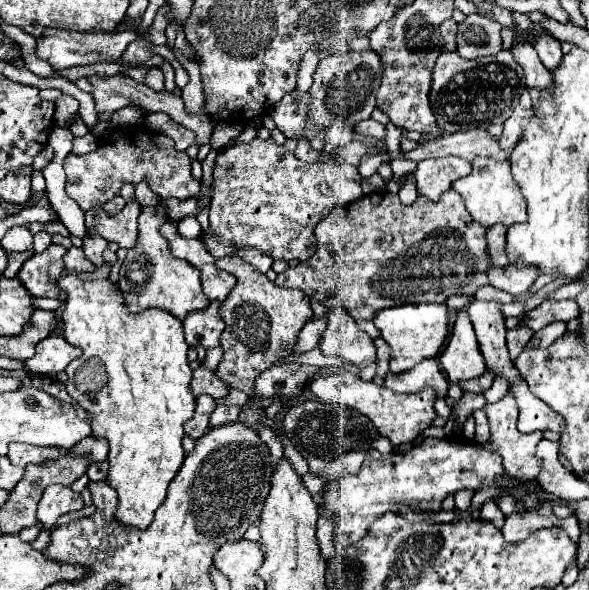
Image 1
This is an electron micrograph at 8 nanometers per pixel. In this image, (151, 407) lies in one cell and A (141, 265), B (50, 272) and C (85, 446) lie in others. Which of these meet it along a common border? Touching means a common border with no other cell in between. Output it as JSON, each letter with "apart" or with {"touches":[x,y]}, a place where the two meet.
{"A":{"touches":[144,310]},"B":{"touches":[60,286]},"C":{"touches":[105,442]}}

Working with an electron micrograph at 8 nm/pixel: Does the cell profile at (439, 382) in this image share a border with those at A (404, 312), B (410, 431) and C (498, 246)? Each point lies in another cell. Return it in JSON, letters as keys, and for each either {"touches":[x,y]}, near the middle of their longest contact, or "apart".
{"A":{"touches":[412,367]},"B":{"touches":[410,393]},"C":"apart"}

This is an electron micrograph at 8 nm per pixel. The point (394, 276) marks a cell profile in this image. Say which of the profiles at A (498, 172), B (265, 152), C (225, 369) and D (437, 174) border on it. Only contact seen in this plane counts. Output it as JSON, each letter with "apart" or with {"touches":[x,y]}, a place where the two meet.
{"A":{"touches":[466,209]},"B":{"touches":[316,238]},"C":{"touches":[292,289]},"D":{"touches":[431,199]}}

